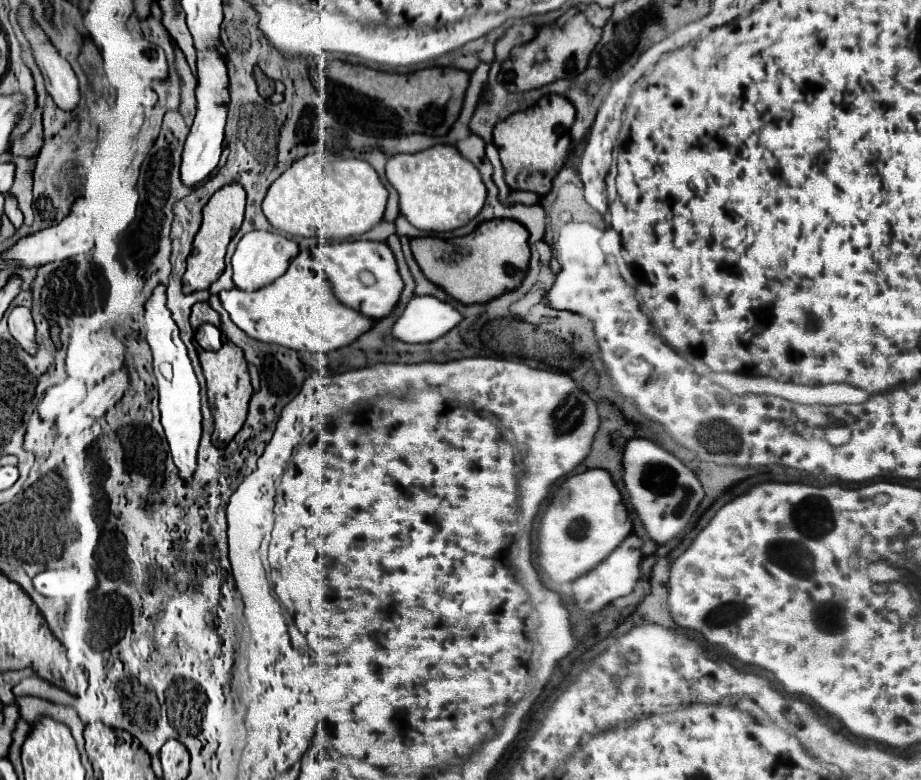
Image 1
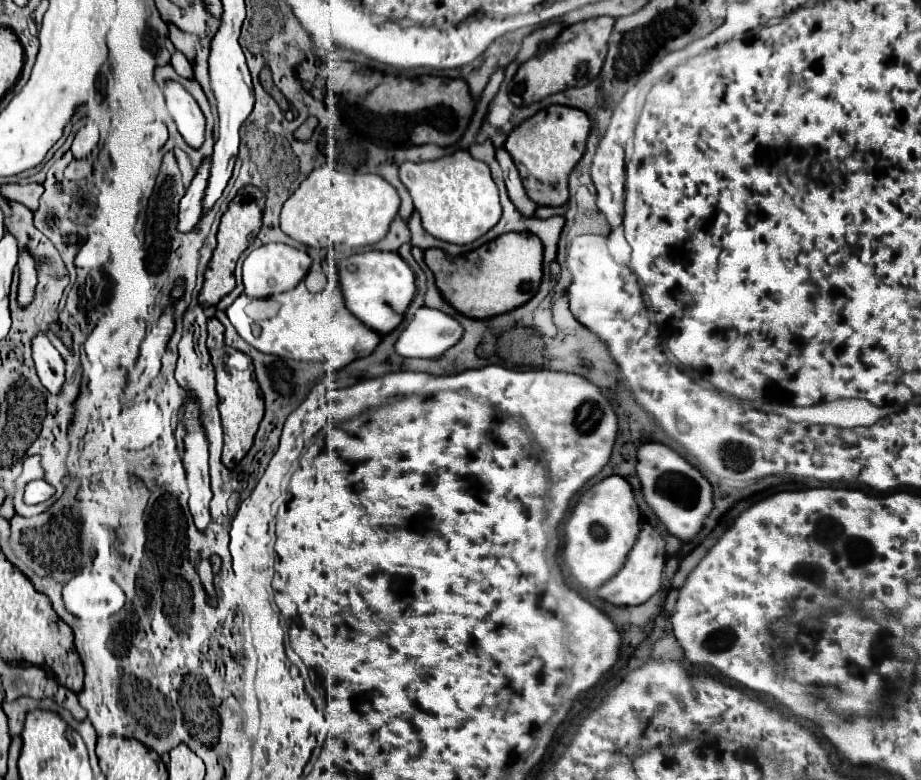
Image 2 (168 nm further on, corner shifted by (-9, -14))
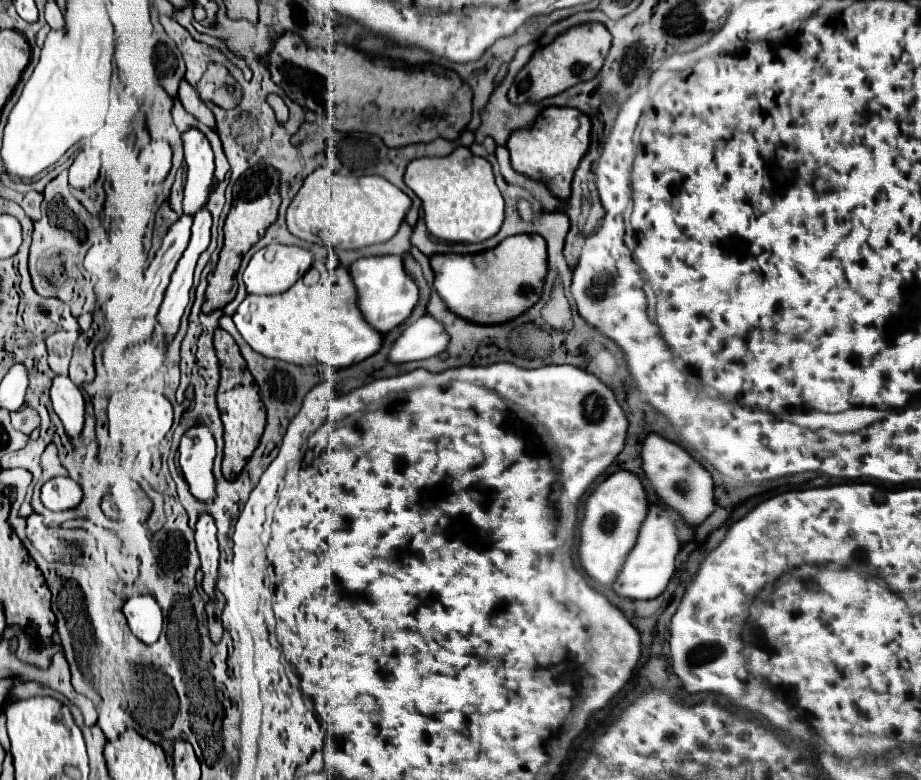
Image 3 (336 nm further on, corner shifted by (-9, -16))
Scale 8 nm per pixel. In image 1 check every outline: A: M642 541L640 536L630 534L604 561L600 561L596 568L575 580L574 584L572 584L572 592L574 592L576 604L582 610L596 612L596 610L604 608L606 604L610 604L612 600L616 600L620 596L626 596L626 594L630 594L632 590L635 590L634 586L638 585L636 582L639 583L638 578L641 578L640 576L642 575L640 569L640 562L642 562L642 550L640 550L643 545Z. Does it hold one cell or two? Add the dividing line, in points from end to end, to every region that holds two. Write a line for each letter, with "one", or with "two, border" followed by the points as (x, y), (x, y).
A: one

